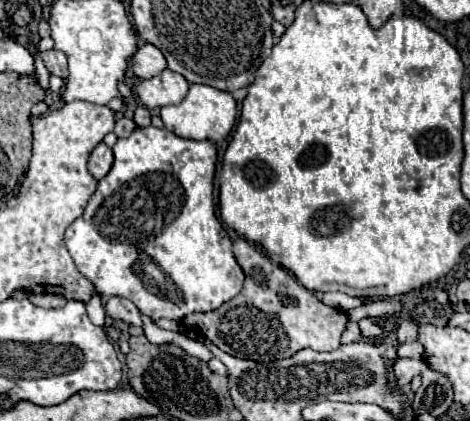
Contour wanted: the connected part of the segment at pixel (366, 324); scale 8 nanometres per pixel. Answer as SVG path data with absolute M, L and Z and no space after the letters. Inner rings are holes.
M370 318L360 320L358 326L360 326L362 338L366 338L366 340L370 340L370 342L376 340L376 338L382 338L382 334L384 334L384 330L382 330L378 324L374 324Z

